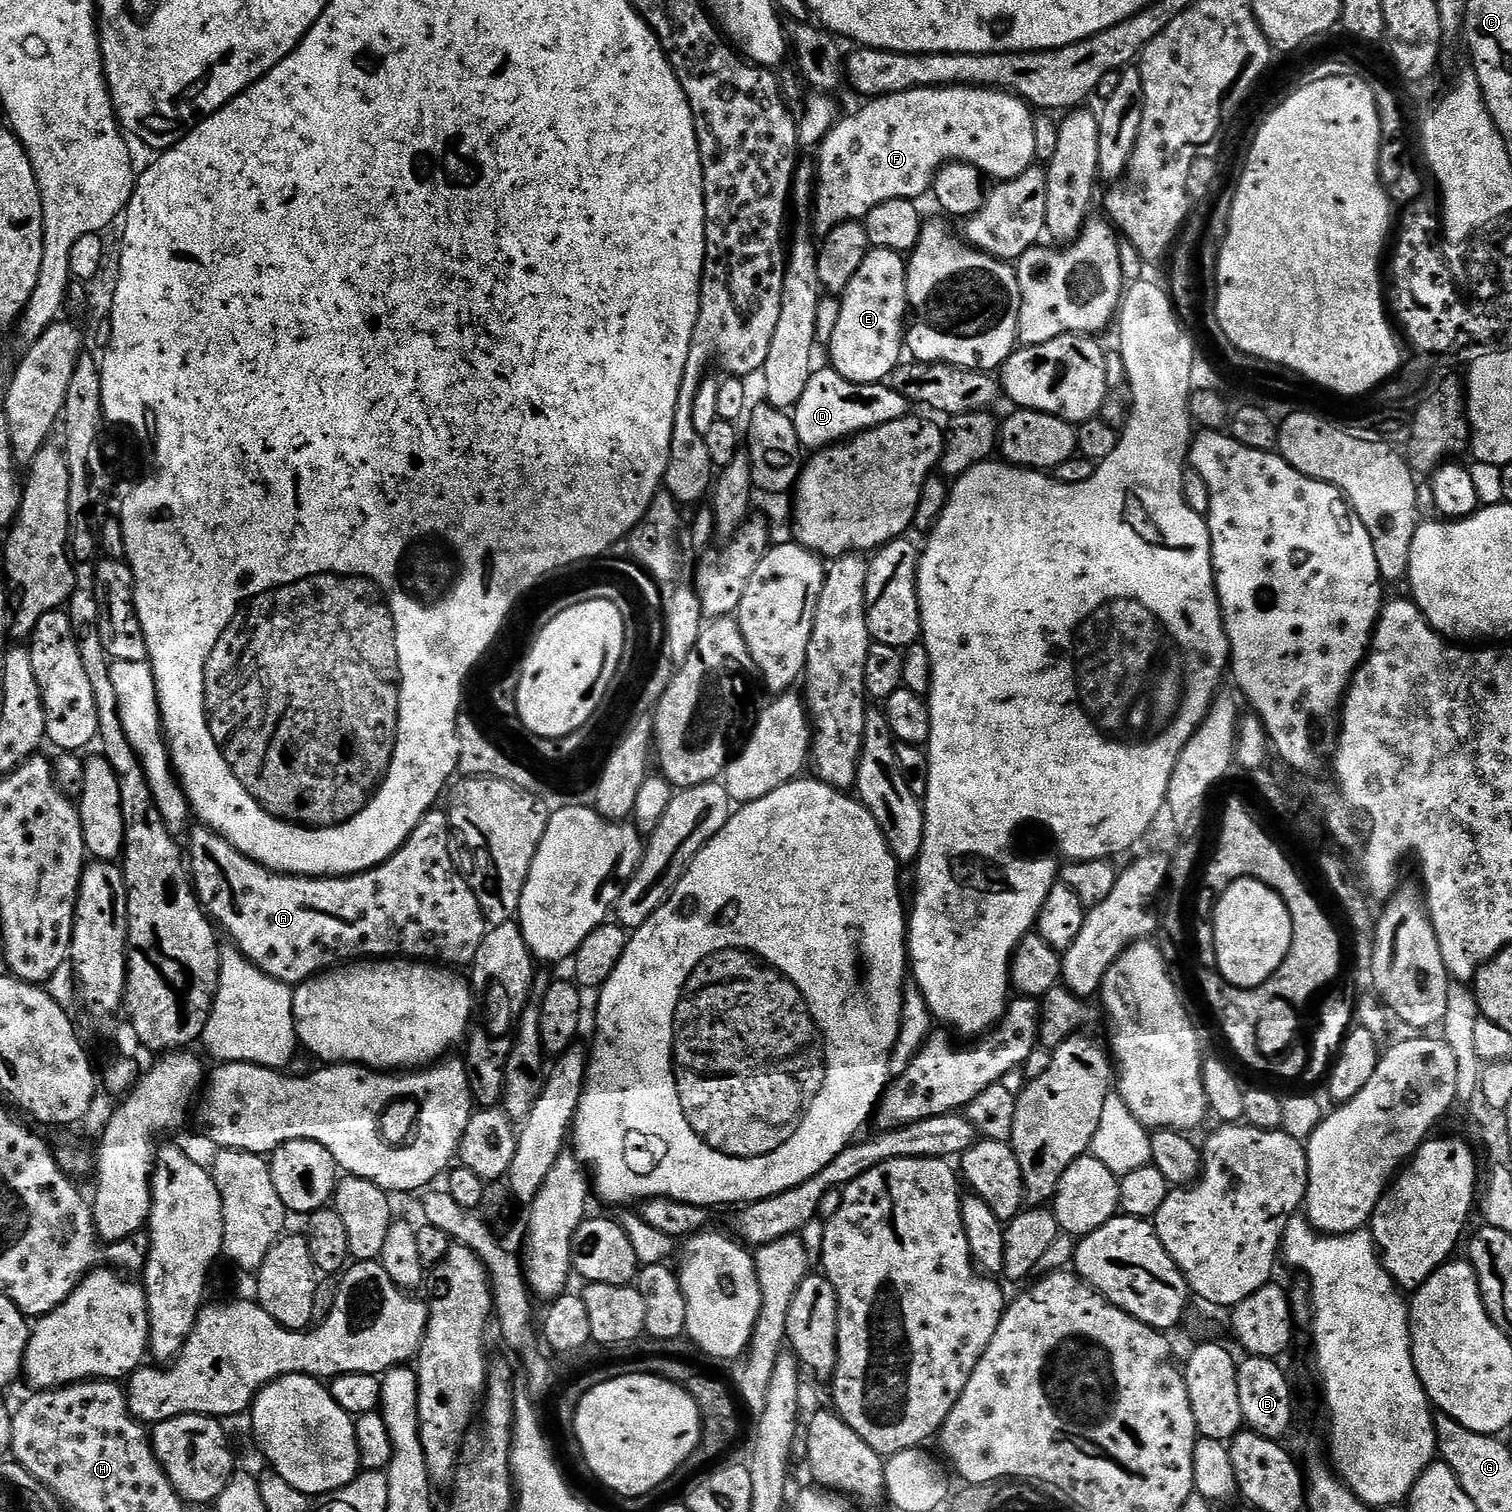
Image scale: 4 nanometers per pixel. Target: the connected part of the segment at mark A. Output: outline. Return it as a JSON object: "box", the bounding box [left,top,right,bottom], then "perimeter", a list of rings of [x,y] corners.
{"box":[186,810,486,986],"perimeter":[[[444,810],[427,812],[418,822],[418,826],[410,834],[410,838],[393,854],[386,862],[382,862],[376,868],[365,872],[359,872],[353,876],[286,876],[278,872],[271,872],[269,868],[261,866],[257,860],[246,858],[234,846],[230,846],[224,838],[212,829],[196,826],[191,829],[192,837],[186,844],[186,856],[190,861],[191,881],[195,885],[197,898],[204,911],[221,929],[228,931],[228,936],[234,947],[250,961],[254,967],[260,968],[270,978],[280,980],[283,984],[295,986],[312,979],[313,976],[331,970],[345,962],[364,962],[369,958],[415,958],[421,962],[439,962],[444,966],[460,966],[456,964],[471,965],[474,954],[478,954],[478,946],[482,942],[486,931],[484,911],[478,906],[478,898],[470,890],[470,886],[456,870],[456,864],[452,861],[452,846],[448,830],[448,814]]]}

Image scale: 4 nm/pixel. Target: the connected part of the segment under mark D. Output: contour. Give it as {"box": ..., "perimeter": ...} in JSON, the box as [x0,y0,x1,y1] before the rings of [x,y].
{"box":[791,366,910,450],"perimeter":[[[829,366],[813,372],[810,382],[806,382],[806,391],[802,393],[802,398],[798,398],[791,418],[794,422],[794,430],[800,439],[801,449],[819,450],[831,448],[833,444],[847,441],[853,436],[860,435],[861,432],[869,432],[871,428],[886,426],[886,422],[898,422],[902,417],[909,415],[909,412],[910,402],[905,396],[898,394],[898,390],[894,390],[891,383],[855,384],[842,378],[842,374],[838,374]]]}

